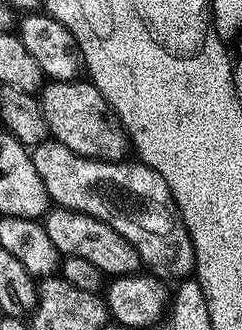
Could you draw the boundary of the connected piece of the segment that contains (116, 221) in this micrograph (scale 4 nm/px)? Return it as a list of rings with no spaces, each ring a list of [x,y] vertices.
[[[48,139],[30,150],[33,159],[33,167],[37,167],[37,175],[41,175],[41,183],[45,183],[45,191],[48,198],[56,206],[72,209],[78,213],[89,215],[93,219],[101,219],[101,223],[109,223],[117,235],[125,235],[133,247],[137,247],[140,262],[154,276],[160,279],[187,279],[192,276],[195,268],[195,252],[189,231],[183,222],[183,216],[179,213],[177,203],[169,191],[169,183],[156,169],[142,163],[130,165],[130,160],[118,161],[94,161],[88,157],[77,155],[69,151],[60,141]]]

